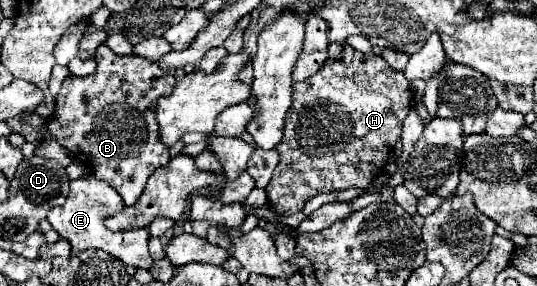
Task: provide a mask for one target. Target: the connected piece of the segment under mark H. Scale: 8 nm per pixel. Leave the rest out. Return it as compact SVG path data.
M345 46L339 58L329 58L321 70L293 86L293 106L291 118L287 120L287 130L283 130L283 140L277 146L279 164L267 184L267 200L275 212L283 216L293 216L303 210L305 202L321 192L345 190L345 188L367 188L377 174L381 174L383 164L395 142L401 136L401 124L413 104L413 90L403 72L393 72L387 62L373 52L359 52Z

